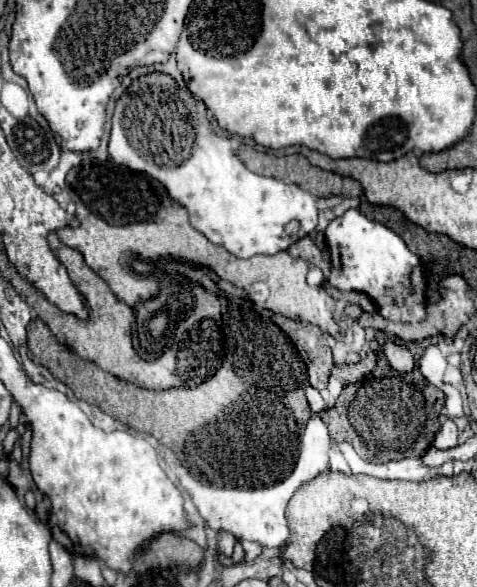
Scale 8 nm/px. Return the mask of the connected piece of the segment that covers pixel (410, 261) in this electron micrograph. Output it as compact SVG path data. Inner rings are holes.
M347 210L325 230L331 250L329 284L339 290L357 290L371 296L379 312L393 322L419 322L425 318L425 278L419 258L409 252L405 242L389 228L367 220L359 210ZM407 266L411 286L407 286Z

